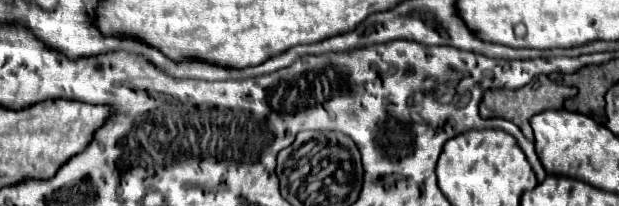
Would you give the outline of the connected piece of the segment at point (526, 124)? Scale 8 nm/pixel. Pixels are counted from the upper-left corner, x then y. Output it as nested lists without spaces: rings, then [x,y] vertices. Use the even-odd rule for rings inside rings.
[[[538,76],[534,78],[530,84],[526,84],[524,88],[518,90],[488,90],[480,102],[480,116],[482,118],[504,118],[514,122],[522,134],[532,140],[532,130],[530,130],[530,118],[538,112],[544,112],[548,108],[562,108],[564,100],[576,96],[578,90],[576,87],[562,86],[562,84],[554,84],[550,78],[546,76]]]

